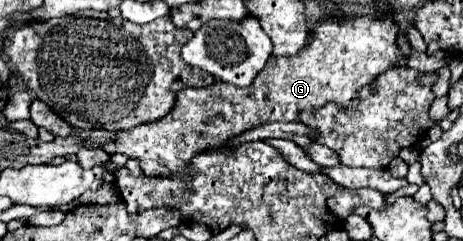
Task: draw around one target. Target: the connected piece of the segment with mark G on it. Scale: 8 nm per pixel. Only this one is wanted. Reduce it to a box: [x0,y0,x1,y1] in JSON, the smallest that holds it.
[104,16,398,176]

